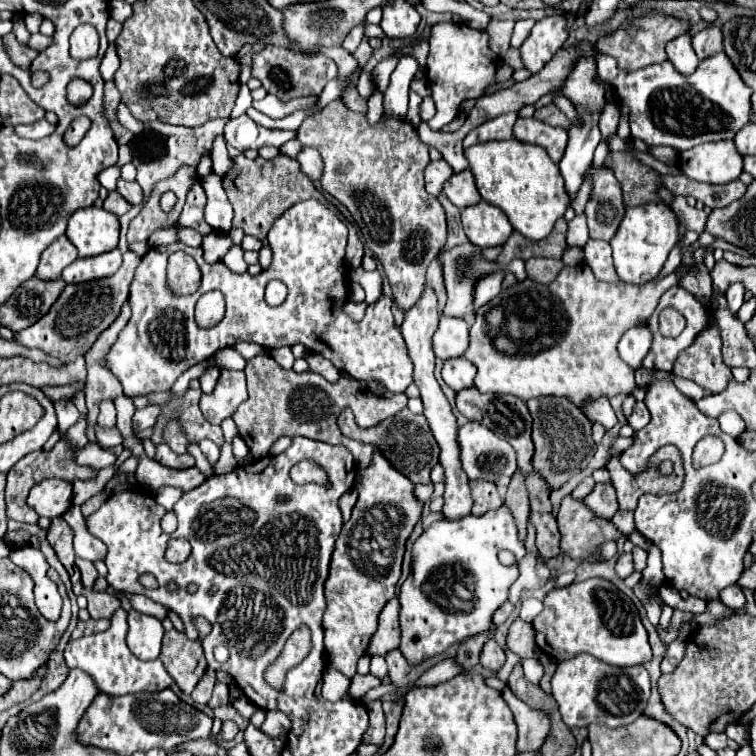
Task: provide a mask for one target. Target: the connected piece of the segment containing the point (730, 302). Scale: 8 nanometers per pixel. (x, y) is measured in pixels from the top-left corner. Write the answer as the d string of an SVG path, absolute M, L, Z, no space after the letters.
M731 284L725 292L725 298L727 298L727 306L729 310L737 312L741 308L741 304L744 303L745 287L741 284Z

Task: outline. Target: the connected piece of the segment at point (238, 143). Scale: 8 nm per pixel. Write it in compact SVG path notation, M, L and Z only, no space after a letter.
M247 114L227 120L223 134L225 134L227 144L235 146L241 152L245 152L247 148L259 150L261 146L267 146L267 144L279 148L281 144L285 144L287 140L291 140L295 136L295 132L263 128L263 126L255 124Z

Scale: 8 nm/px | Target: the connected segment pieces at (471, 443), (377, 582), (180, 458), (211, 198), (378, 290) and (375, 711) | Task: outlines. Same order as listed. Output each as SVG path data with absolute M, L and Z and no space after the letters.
M467 422L465 426L461 426L457 432L457 442L459 442L459 460L469 480L495 480L493 474L489 474L481 466L481 458L487 454L505 458L503 474L513 476L513 472L517 470L515 452L511 444L495 436L489 428L485 428L479 422Z
M377 448L371 464L359 472L355 488L359 500L335 542L329 576L325 580L327 608L323 614L325 650L331 656L331 666L347 678L355 676L357 660L365 654L367 644L377 630L377 616L387 600L395 596L405 542L419 522L423 508L413 496L413 482L397 472Z
M159 444L155 450L155 460L169 468L191 468L195 466L195 458L189 454L175 454L167 444Z
M211 173L201 178L201 186L205 190L207 202L204 211L204 219L214 226L216 231L226 231L232 228L234 218L233 207L222 186L222 178L215 173Z
M357 268L357 270L351 270L349 278L363 286L363 290L367 294L367 300L365 300L367 304L373 304L383 296L383 278L381 278L381 274L377 270L367 272L363 268Z
M375 700L375 702L367 704L367 710L371 714L371 722L369 722L369 728L367 728L365 736L361 738L361 744L381 746L383 736L385 736L385 716L383 716L383 710L381 710L381 702Z

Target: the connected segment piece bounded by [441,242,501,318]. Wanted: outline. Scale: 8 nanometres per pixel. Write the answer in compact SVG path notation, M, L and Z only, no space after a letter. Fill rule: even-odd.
M471 242L461 244L441 256L443 276L447 288L447 304L443 314L463 318L473 312L473 284L481 274L501 270L495 262L487 262L481 250ZM469 296L469 300L465 300Z

